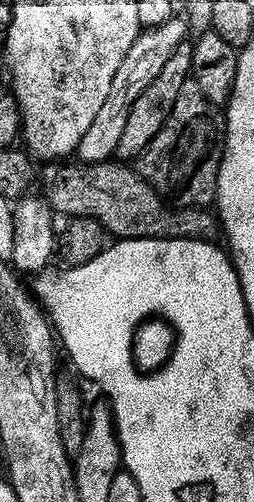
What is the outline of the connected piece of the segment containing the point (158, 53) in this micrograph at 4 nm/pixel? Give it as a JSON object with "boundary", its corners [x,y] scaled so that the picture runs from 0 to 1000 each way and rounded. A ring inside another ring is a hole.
{"boundary":[[[717,32],[669,36],[650,48],[551,66],[539,88],[524,88],[524,96],[508,96],[508,112],[492,112],[492,127],[476,127],[461,151],[445,151],[445,177],[429,181],[429,199],[413,199],[382,239],[366,239],[350,263],[335,263],[335,279],[319,279],[303,301],[315,325],[433,323],[465,309],[476,271],[492,265],[508,223],[524,223],[524,207],[555,199],[571,175],[587,175],[587,167],[602,167],[602,159],[634,151],[634,141],[677,116],[681,104],[697,104],[697,96],[713,96],[713,88],[740,82],[740,76],[736,38]]]}

